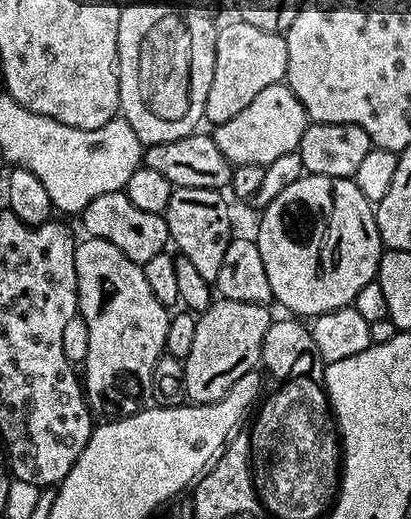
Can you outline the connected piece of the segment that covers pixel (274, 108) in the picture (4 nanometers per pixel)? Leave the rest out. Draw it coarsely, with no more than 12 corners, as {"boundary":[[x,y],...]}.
{"boundary":[[284,82],[213,126],[233,165],[270,166],[310,126]]}

